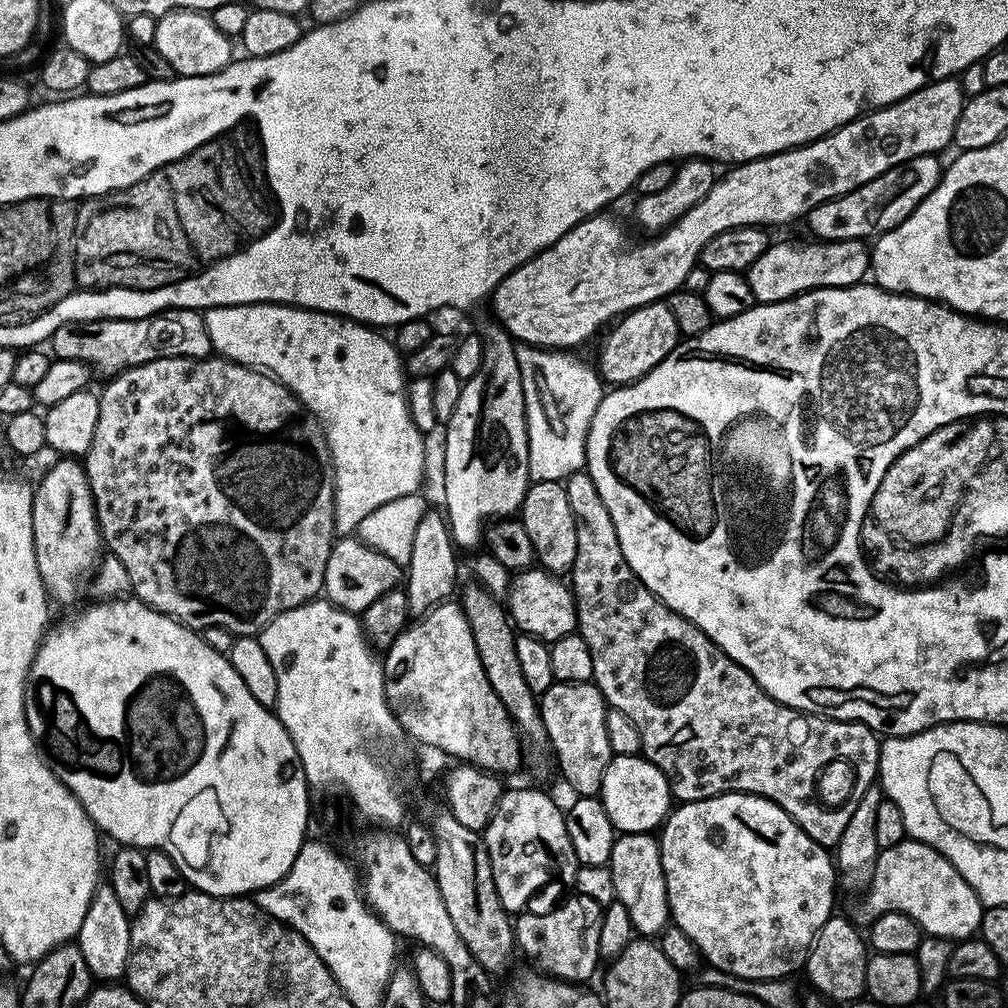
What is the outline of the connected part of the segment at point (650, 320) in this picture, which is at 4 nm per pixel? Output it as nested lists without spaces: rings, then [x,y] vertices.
[[[664,302],[635,308],[619,322],[613,323],[611,328],[612,333],[605,338],[604,345],[600,348],[598,371],[612,386],[633,384],[638,378],[654,370],[654,366],[658,366],[658,362],[662,362],[662,358],[666,358],[682,339],[678,322],[674,322],[674,314],[670,314],[667,303]]]

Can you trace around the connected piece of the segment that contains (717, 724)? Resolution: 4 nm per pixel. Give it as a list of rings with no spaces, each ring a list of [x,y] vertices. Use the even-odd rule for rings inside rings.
[[[587,471],[573,472],[567,480],[563,481],[563,485],[566,498],[570,498],[570,510],[574,514],[578,530],[578,554],[574,554],[570,587],[576,598],[576,632],[584,639],[586,646],[590,646],[590,658],[594,658],[594,674],[591,683],[595,684],[598,691],[604,695],[604,703],[609,708],[622,710],[622,714],[626,714],[626,718],[630,718],[634,726],[638,726],[638,734],[642,734],[640,751],[644,759],[658,766],[658,770],[662,770],[677,801],[709,800],[727,792],[745,792],[751,796],[761,796],[774,802],[782,810],[786,810],[786,814],[790,814],[790,818],[794,818],[796,825],[806,830],[806,834],[810,834],[814,842],[818,842],[823,848],[835,849],[837,842],[842,838],[842,833],[846,831],[854,810],[858,810],[858,802],[862,802],[862,794],[866,794],[868,787],[877,783],[880,771],[881,737],[871,728],[859,724],[857,720],[829,720],[826,716],[813,716],[811,712],[800,712],[774,699],[766,689],[758,686],[758,682],[745,668],[738,666],[738,662],[734,662],[734,658],[727,656],[705,632],[695,628],[685,616],[667,608],[636,577],[634,570],[630,570],[626,562],[626,554],[622,554],[622,546],[618,542],[618,530],[614,526],[614,518],[610,518],[610,510],[606,510],[606,502],[602,502],[602,494],[598,494],[598,486],[594,486]]]

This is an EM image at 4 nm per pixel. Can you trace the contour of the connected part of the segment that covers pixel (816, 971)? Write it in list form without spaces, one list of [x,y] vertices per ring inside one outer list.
[[[834,914],[824,923],[822,930],[816,936],[812,948],[808,951],[808,962],[806,965],[806,973],[808,972],[808,980],[813,984],[815,991],[823,996],[829,1002],[851,1005],[852,1001],[861,999],[866,992],[866,966],[870,955],[869,945],[866,943],[862,932],[859,932],[846,917],[840,914]]]

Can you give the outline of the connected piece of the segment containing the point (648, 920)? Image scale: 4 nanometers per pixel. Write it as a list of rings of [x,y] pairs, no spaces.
[[[625,832],[617,835],[610,867],[616,900],[626,906],[626,914],[630,914],[633,929],[644,938],[652,938],[663,932],[670,922],[670,917],[659,839],[647,832]]]

